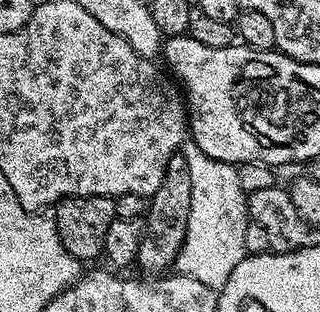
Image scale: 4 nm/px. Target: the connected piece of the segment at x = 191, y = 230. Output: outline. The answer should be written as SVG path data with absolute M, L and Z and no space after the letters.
M185 140L182 152L190 167L190 223L186 223L186 239L176 257L175 272L182 277L198 279L218 291L230 279L230 271L242 263L246 247L246 227L250 220L248 199L238 183L235 165L210 159L194 140Z

